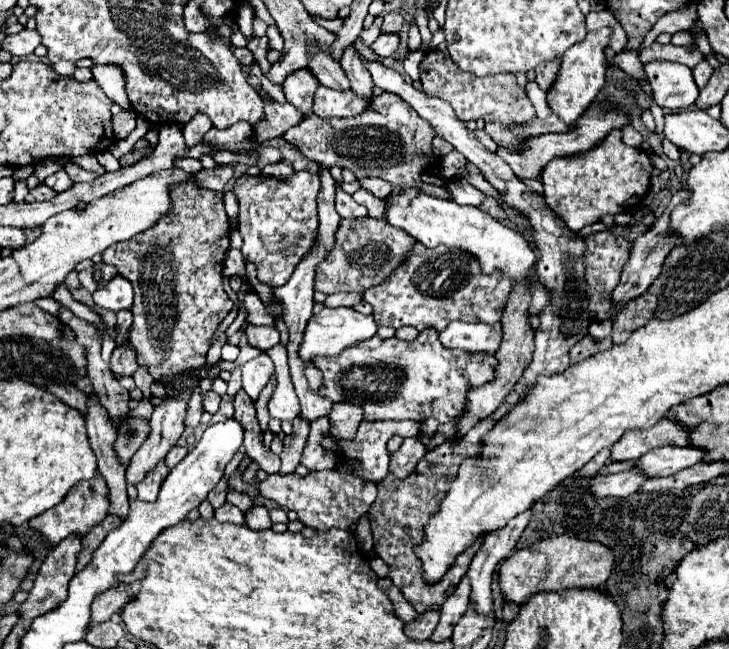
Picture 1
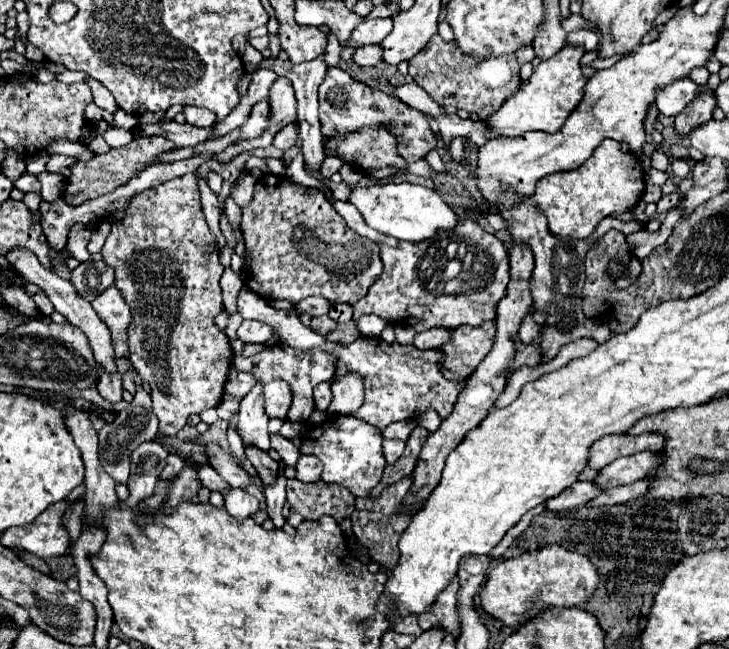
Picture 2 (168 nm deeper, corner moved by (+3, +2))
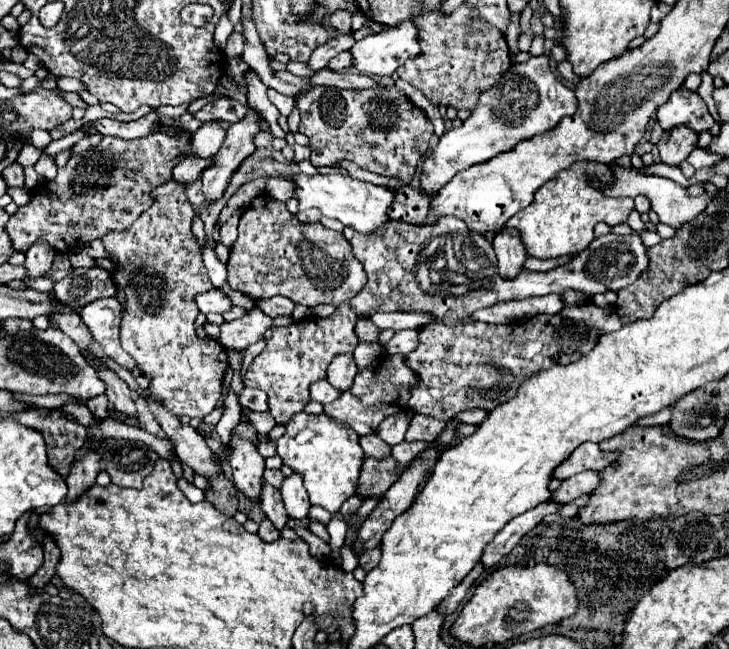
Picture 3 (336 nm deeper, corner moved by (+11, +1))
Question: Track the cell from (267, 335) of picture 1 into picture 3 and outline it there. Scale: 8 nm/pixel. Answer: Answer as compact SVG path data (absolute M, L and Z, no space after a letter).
M253 307L241 319L235 319L235 321L219 325L219 329L221 329L219 343L223 347L237 347L237 349L243 351L249 345L253 345L259 339L263 339L265 331L271 325L273 325L273 319L267 317L259 307Z

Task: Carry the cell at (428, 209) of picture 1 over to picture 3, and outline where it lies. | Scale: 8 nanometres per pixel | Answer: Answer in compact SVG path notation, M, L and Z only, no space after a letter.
M295 173L293 175L295 183L295 199L299 201L299 209L319 209L321 215L333 217L341 221L345 227L353 227L359 233L373 233L373 229L389 223L385 211L393 203L395 191L387 187L379 187L367 181L357 181L351 175L341 175L341 173L329 173L329 175L305 175L305 173Z

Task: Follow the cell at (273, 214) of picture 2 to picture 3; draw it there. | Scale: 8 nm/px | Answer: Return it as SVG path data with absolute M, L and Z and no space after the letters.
M263 193L241 215L239 237L229 251L227 283L253 299L283 295L305 307L319 303L333 303L337 307L363 289L365 269L353 257L343 233L331 231L321 223L297 221L285 209L285 203Z

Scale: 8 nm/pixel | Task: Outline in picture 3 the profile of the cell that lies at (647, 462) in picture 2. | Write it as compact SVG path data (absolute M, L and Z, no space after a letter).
M583 471L583 473L577 473L569 479L565 479L557 491L551 493L549 501L553 503L559 503L559 505L565 505L581 495L589 495L599 483L599 473L597 471Z

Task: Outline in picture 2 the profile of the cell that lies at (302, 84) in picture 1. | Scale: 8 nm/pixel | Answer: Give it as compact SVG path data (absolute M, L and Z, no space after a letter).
M277 78L275 84L271 86L271 94L269 94L269 102L271 102L271 122L269 128L265 130L265 136L257 138L257 140L249 140L249 144L237 144L237 148L229 148L229 152L221 152L219 160L221 162L229 162L235 154L243 152L243 150L251 150L251 148L267 148L271 146L275 134L285 128L287 124L297 120L297 98L295 98L295 90L289 78Z

